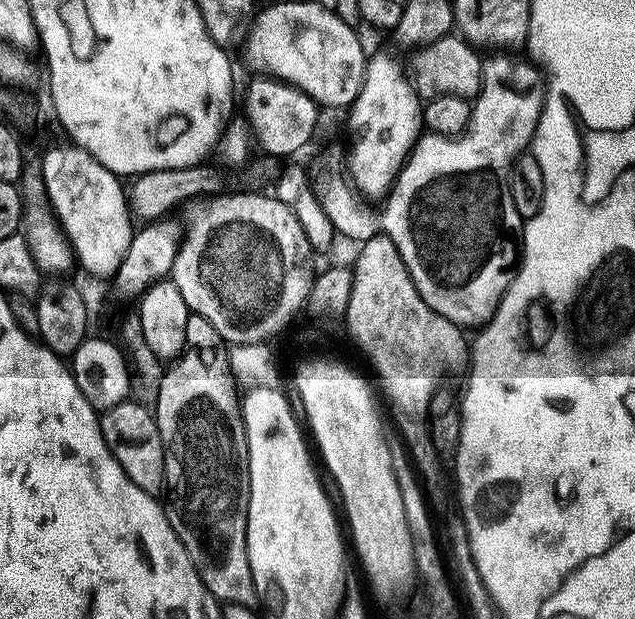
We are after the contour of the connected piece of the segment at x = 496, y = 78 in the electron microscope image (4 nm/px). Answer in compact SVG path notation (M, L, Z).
M492 56L483 61L484 81L480 87L480 93L474 97L472 105L472 117L466 126L466 130L459 136L440 136L437 132L429 131L421 135L420 138L412 145L412 151L409 152L407 159L404 161L403 168L396 175L386 199L383 201L384 213L380 216L380 224L383 235L390 237L394 246L398 246L398 254L402 254L402 262L406 262L410 278L422 294L426 306L442 318L450 322L467 326L467 324L476 324L483 326L492 319L496 307L500 305L500 300L506 294L510 282L516 276L516 270L520 266L522 259L522 245L524 243L524 226L525 221L521 220L518 210L514 210L514 198L510 198L510 186L508 185L508 171L512 168L517 156L525 151L532 143L532 136L536 132L536 127L540 121L540 115L544 109L544 94L546 91L546 76L543 71L531 59L519 60L516 56Z

